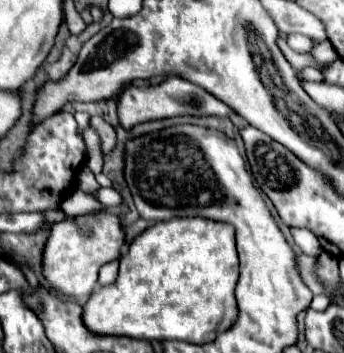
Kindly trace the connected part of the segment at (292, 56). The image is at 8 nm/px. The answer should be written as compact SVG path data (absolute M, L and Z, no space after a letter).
M279 37L277 45L282 51L283 55L295 70L300 70L305 67L313 67L318 70L324 68L324 64L318 64L309 54L299 54L294 52L287 44L286 37Z

